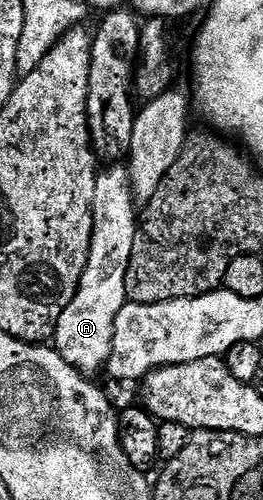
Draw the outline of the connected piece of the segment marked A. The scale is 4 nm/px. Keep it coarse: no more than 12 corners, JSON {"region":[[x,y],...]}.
{"region":[[132,174],[96,176],[90,257],[54,349],[82,375],[108,366],[125,303],[138,200]]}

